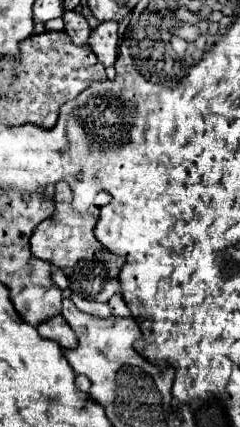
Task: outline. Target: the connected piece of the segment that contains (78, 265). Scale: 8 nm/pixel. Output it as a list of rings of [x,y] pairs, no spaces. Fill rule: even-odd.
[[[63,208],[63,212],[55,212],[35,228],[31,236],[31,252],[41,260],[59,266],[71,280],[69,288],[73,292],[79,292],[81,296],[95,302],[109,302],[109,298],[119,292],[119,272],[125,260],[101,246],[101,242],[93,234],[95,222],[97,212],[77,214],[71,208]]]

